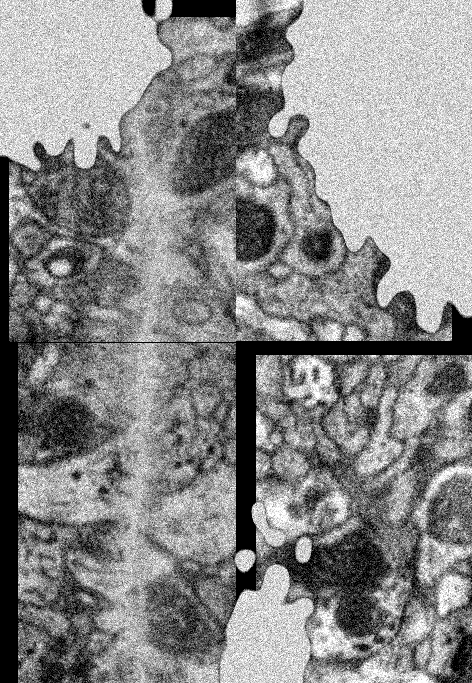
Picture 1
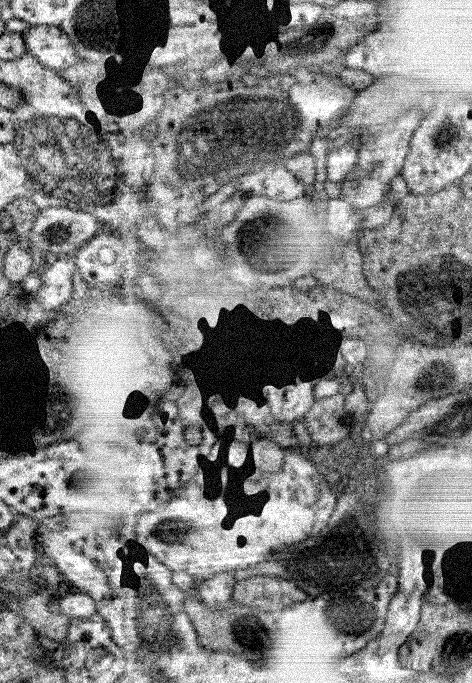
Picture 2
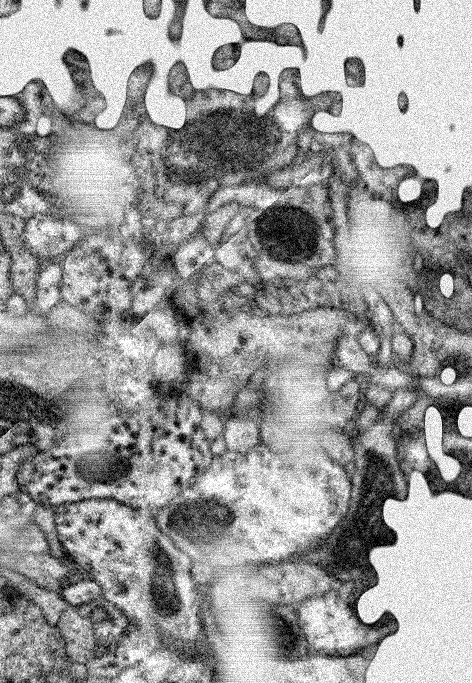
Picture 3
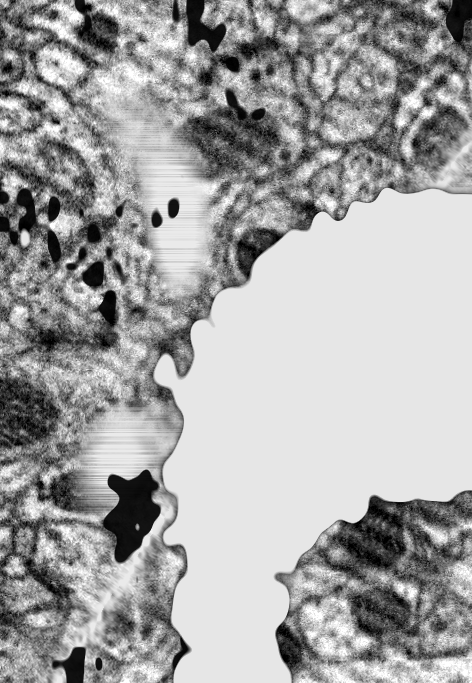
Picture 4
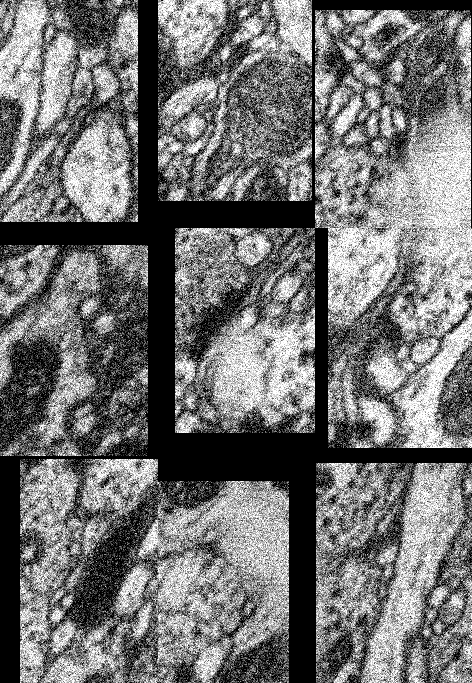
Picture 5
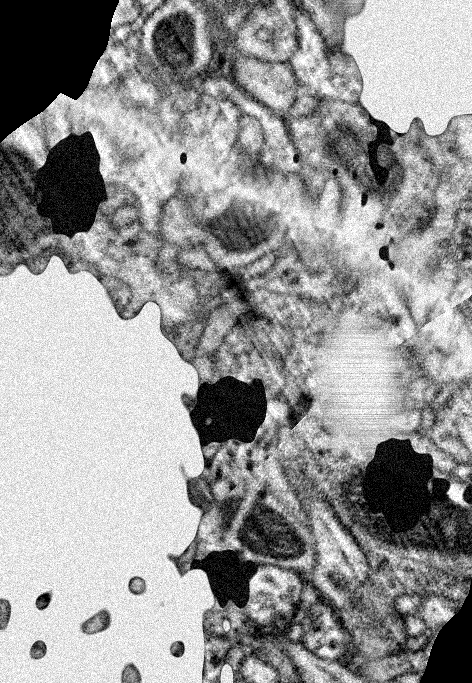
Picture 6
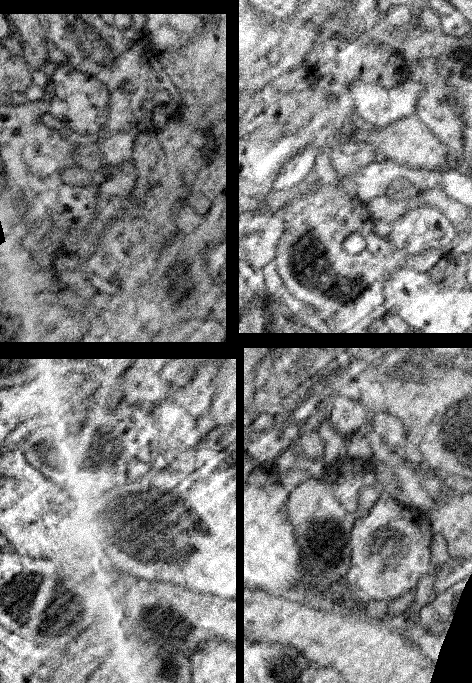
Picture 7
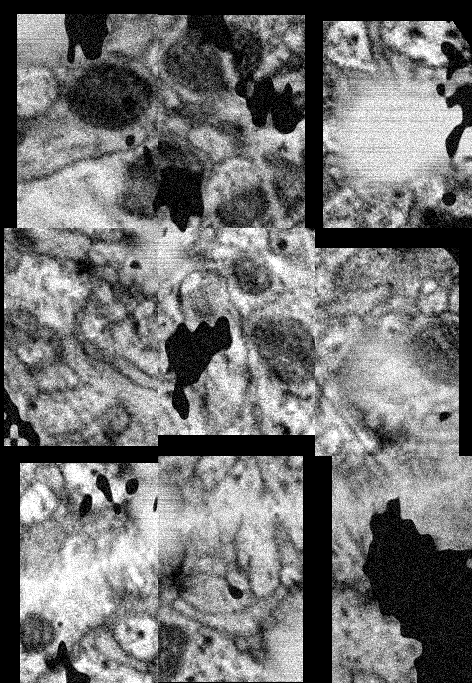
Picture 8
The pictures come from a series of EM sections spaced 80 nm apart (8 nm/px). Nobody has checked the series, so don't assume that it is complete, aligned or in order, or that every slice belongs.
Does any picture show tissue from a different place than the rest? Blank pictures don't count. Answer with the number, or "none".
5

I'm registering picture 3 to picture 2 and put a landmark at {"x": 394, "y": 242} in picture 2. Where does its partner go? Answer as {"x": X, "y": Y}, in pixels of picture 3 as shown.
{"x": 409, "y": 230}

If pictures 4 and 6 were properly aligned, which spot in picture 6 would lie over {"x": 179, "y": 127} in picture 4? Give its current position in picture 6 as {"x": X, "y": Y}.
{"x": 408, "y": 163}

